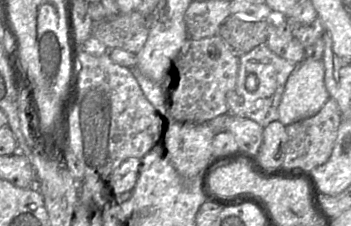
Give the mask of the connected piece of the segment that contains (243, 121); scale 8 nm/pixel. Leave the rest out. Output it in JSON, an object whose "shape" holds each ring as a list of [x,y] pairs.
{"shape":[[[228,116],[226,131],[230,132],[238,145],[238,151],[246,154],[258,154],[263,140],[264,128],[248,118]]]}

